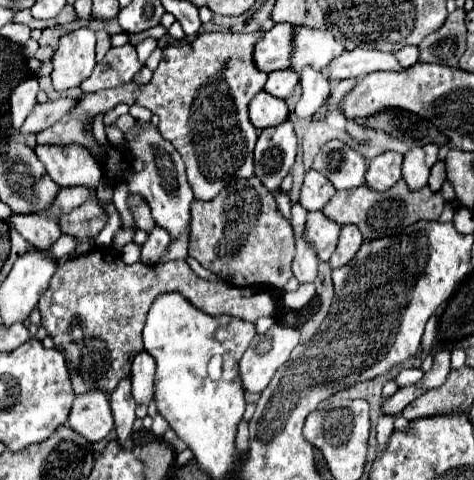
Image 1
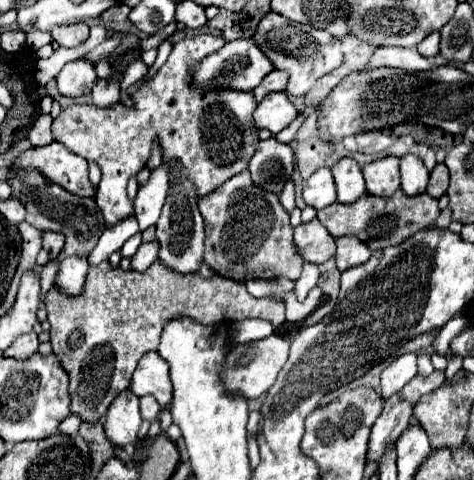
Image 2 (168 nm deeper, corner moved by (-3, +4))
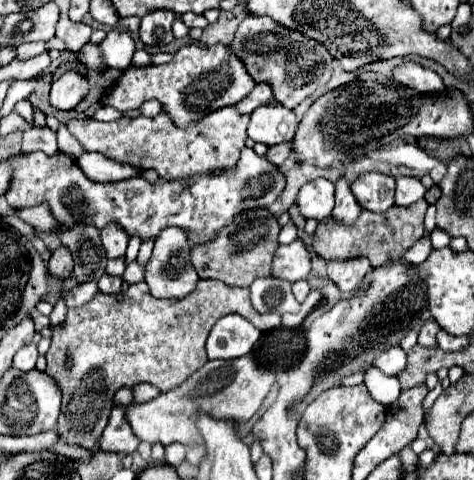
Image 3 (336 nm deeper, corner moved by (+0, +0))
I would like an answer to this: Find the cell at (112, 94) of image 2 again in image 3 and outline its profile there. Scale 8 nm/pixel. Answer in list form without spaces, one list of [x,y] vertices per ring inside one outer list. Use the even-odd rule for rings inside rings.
[[[101,105],[93,115],[93,119],[97,119],[97,121],[113,121],[113,119],[119,119],[119,117],[123,117],[123,113],[113,109],[113,107],[107,107],[107,105]]]

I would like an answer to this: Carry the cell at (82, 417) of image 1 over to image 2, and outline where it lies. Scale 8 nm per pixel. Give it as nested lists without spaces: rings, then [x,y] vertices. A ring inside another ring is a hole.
[[[70,415],[70,417],[66,417],[66,419],[60,423],[58,431],[60,431],[62,435],[74,435],[74,433],[80,429],[80,425],[82,425],[82,421],[80,421],[76,415]]]

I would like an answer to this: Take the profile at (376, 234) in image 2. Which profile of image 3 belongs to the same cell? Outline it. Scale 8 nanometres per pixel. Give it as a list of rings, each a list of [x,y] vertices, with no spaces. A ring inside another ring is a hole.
[[[419,199],[411,207],[399,207],[393,205],[385,213],[371,213],[367,209],[361,211],[359,219],[353,225],[343,225],[343,221],[337,221],[333,217],[325,217],[319,221],[315,235],[313,235],[313,251],[321,255],[323,259],[351,259],[351,257],[367,257],[373,267],[383,265],[389,259],[401,259],[403,253],[425,233],[423,217],[429,203],[425,199]],[[403,227],[413,227],[413,237],[403,235]]]

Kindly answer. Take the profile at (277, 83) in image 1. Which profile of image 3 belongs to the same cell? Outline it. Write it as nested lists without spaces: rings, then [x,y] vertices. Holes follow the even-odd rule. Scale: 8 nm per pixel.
[[[257,83],[255,89],[253,89],[243,101],[237,103],[237,109],[239,109],[241,113],[247,113],[247,115],[249,115],[249,113],[253,113],[255,107],[267,103],[269,99],[273,99],[273,89],[271,89],[271,85],[269,85],[269,83]]]

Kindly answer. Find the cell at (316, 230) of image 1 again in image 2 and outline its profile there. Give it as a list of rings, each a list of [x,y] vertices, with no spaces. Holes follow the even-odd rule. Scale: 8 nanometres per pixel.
[[[314,219],[294,229],[294,245],[306,263],[320,265],[334,255],[336,239],[330,237],[326,227],[320,225],[318,219]]]

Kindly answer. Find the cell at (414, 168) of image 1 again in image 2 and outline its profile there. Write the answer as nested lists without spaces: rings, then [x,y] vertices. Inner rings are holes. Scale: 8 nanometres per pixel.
[[[404,155],[400,159],[400,177],[402,177],[402,185],[400,189],[406,195],[418,195],[426,191],[428,185],[428,169],[424,167],[422,159],[416,155]]]

